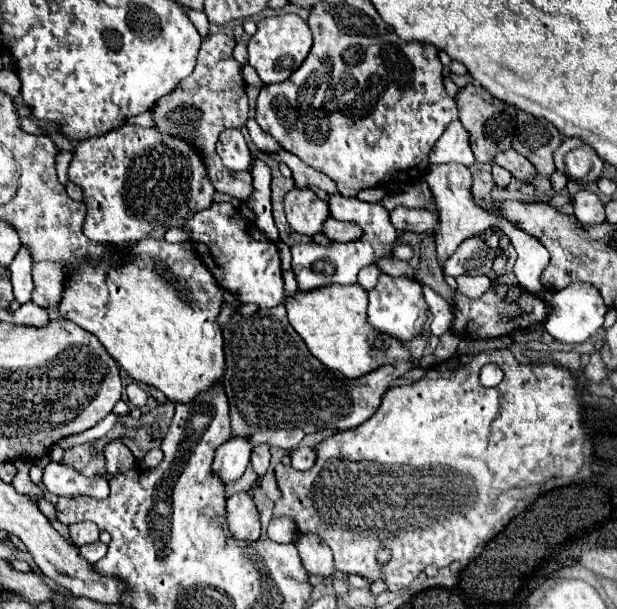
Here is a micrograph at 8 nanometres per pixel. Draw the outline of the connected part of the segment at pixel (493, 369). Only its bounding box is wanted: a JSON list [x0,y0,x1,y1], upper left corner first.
[480,364,504,387]

